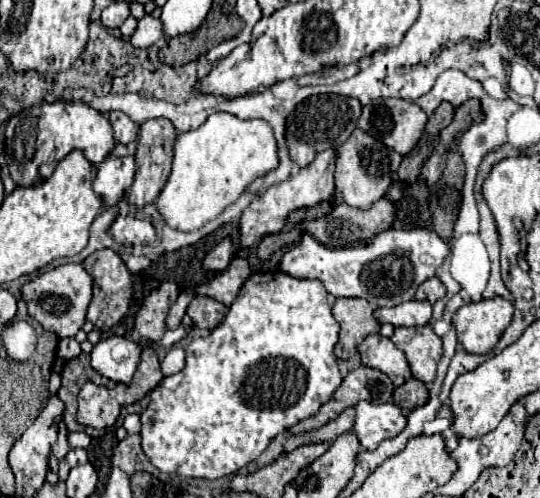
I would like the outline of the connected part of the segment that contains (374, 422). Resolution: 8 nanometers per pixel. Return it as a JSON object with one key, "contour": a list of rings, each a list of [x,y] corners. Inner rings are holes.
{"contour":[[[363,400],[355,406],[355,412],[353,434],[367,450],[375,450],[385,438],[397,436],[407,424],[403,412],[391,402],[371,404]]]}

